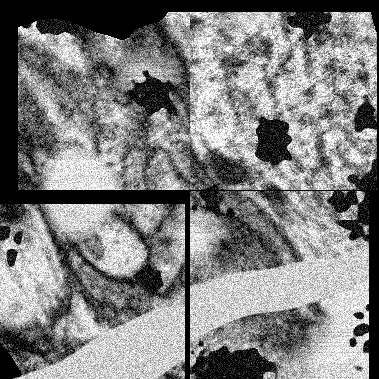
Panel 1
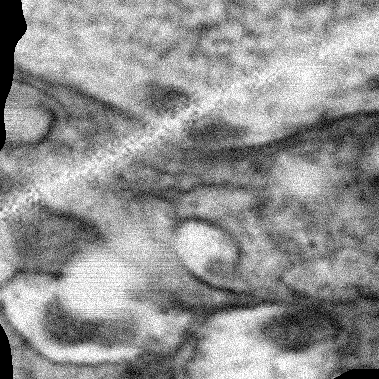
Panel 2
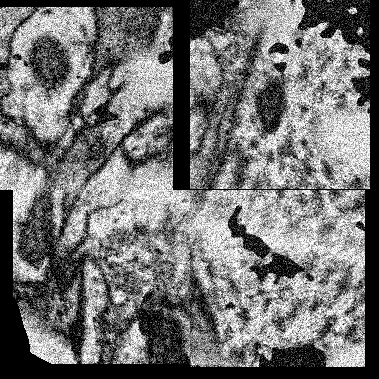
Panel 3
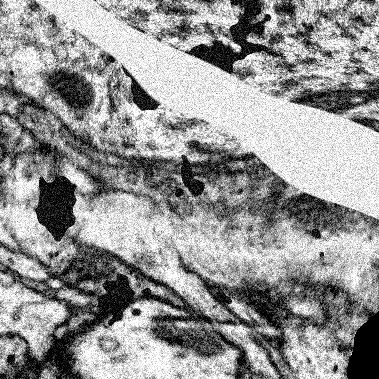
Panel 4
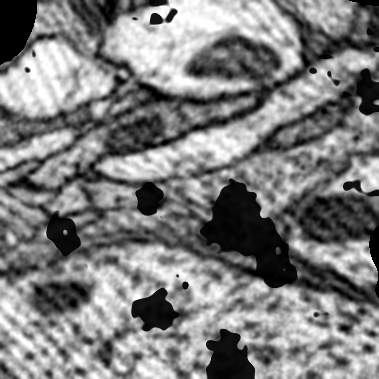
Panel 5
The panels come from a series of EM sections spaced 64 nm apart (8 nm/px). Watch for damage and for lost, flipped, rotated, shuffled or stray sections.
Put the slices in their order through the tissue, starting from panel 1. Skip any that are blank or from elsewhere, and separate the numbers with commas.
1, 2, 3, 4, 5

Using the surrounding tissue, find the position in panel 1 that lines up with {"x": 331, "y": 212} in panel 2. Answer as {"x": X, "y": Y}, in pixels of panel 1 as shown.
{"x": 128, "y": 133}

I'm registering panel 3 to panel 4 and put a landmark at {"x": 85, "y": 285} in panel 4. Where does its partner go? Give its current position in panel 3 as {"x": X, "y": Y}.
{"x": 77, "y": 142}

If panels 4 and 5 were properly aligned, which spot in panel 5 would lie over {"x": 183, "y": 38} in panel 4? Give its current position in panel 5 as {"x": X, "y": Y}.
{"x": 151, "y": 343}

